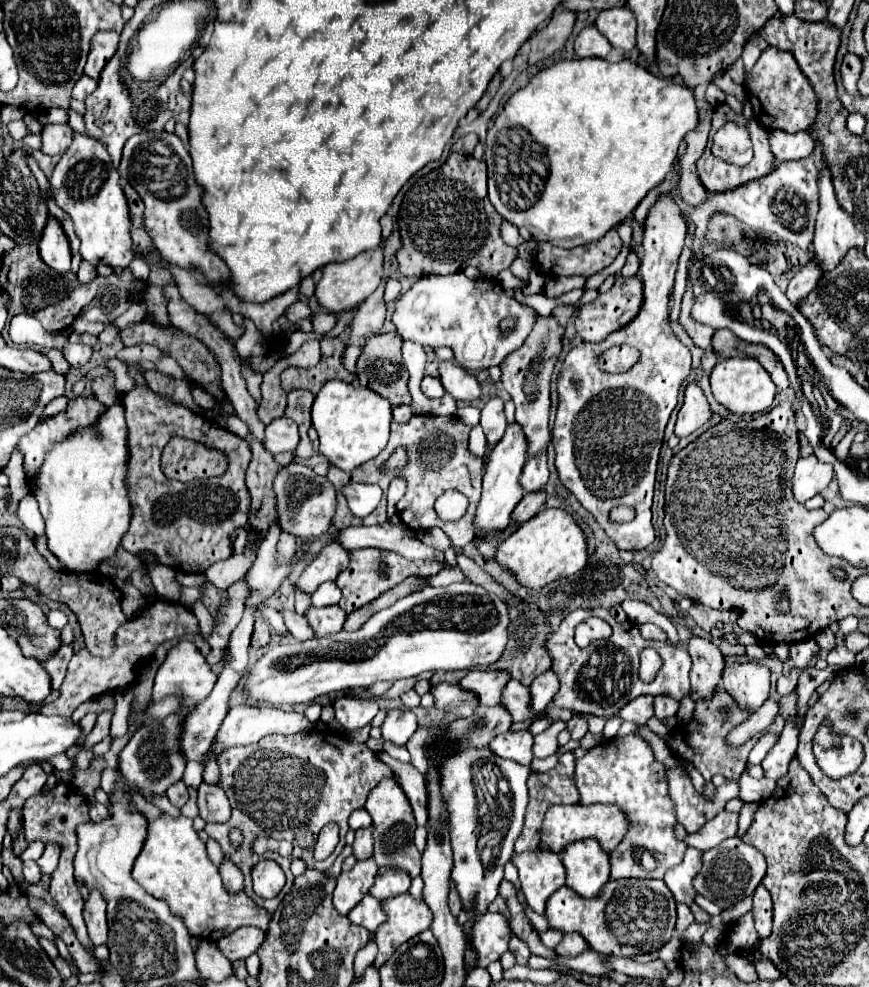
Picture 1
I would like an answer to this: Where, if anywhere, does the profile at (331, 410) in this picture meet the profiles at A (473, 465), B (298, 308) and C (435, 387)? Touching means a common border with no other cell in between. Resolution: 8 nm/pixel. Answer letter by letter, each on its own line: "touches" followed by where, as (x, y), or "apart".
A: touches (370, 459)
B: apart
C: apart

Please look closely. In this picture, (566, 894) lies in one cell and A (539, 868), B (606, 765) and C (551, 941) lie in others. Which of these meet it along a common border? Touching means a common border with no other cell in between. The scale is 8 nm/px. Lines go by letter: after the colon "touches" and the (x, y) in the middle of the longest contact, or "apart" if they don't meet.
A: touches (550, 897)
B: touches (636, 878)
C: touches (558, 930)

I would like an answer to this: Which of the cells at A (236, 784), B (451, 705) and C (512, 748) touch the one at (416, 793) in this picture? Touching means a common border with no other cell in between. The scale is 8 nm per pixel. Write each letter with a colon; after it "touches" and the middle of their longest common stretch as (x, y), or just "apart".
A: touches (386, 764)
B: apart
C: apart

